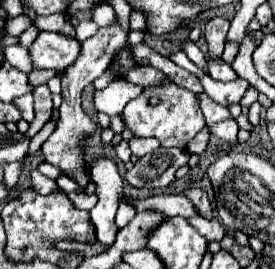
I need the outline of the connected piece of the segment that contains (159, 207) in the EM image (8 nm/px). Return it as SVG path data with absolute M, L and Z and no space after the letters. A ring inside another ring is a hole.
M175 194L175 196L151 196L147 200L133 200L137 210L155 210L163 212L167 216L199 216L195 204L185 196L185 194Z

